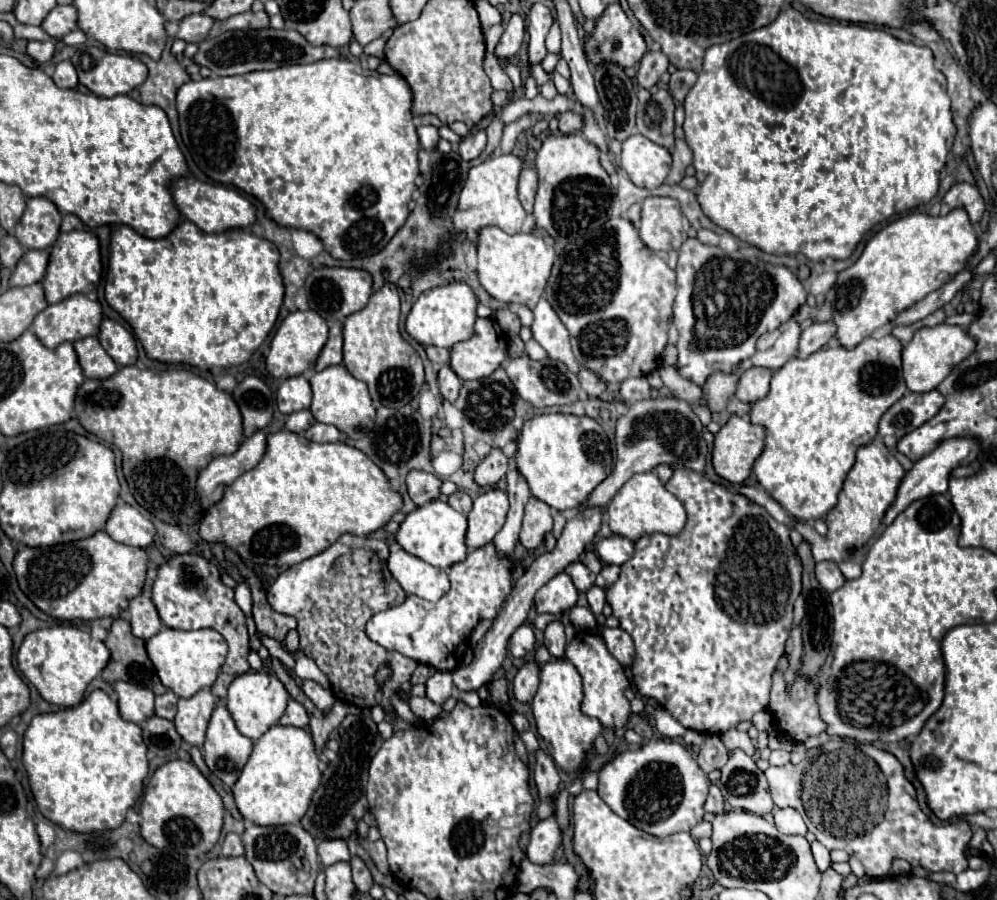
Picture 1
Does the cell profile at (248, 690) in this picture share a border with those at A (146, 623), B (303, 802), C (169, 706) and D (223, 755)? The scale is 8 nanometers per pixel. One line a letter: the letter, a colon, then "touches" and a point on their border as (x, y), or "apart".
A: apart
B: touches (266, 730)
C: apart
D: touches (236, 724)

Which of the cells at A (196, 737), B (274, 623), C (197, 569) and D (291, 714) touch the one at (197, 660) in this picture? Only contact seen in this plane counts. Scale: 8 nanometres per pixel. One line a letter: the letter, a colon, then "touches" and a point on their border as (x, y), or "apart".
A: touches (195, 693)
B: apart
C: touches (202, 628)
D: apart

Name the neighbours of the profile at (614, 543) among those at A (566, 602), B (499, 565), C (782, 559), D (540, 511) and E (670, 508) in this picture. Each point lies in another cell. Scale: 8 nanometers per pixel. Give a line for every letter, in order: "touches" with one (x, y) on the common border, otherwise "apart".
A: apart
B: apart
C: touches (631, 557)
D: apart
E: touches (624, 537)

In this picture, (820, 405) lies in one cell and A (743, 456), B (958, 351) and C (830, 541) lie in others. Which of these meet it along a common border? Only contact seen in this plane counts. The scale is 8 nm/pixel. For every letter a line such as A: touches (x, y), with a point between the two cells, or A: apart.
A: touches (763, 445)
B: touches (902, 369)
C: touches (781, 505)

